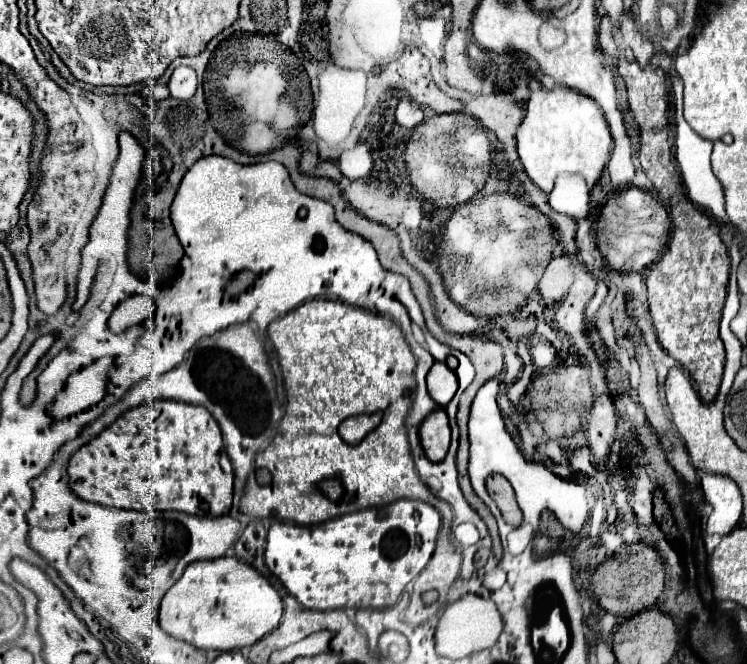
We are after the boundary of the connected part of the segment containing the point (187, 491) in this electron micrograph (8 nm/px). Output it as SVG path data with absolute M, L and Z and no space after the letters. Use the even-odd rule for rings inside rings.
M174 400L154 402L158 412L156 420L146 422L136 412L122 414L114 424L82 446L68 466L70 488L88 502L102 506L137 511L178 511L196 516L222 516L232 508L234 496L234 470L226 454L218 422L204 406L194 406Z

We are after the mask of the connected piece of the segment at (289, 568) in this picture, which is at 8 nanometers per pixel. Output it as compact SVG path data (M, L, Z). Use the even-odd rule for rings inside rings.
M398 500L390 506L368 508L308 526L274 522L268 530L266 566L280 578L280 582L304 608L388 608L400 598L406 584L414 580L428 564L436 546L440 524L442 518L438 510L420 500ZM416 540L422 540L422 546L416 546Z

